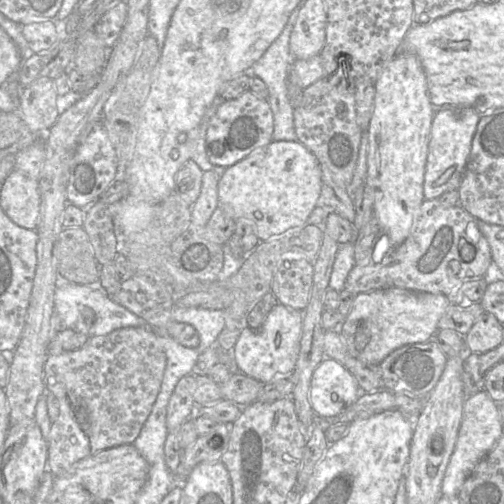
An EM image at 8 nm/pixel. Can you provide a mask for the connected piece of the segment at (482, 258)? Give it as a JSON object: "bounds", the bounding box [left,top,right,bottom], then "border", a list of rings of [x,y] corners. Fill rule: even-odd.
{"bounds":[344,199,494,296],"border":[[[439,199],[424,200],[407,239],[399,246],[392,246],[390,241],[389,250],[378,264],[355,265],[347,276],[344,288],[354,295],[385,288],[403,288],[415,292],[441,293],[446,296],[453,295],[461,284],[484,278],[488,273],[492,273],[494,268],[490,245],[481,231],[477,229],[477,236],[474,235],[473,238],[467,236],[466,229],[468,224],[472,222],[473,216],[460,205],[445,207]],[[462,238],[473,244],[476,249],[475,258],[471,262],[464,262],[459,254],[458,246]],[[452,260],[458,261],[460,264],[460,269],[457,273],[453,273],[449,267],[449,263]]]}

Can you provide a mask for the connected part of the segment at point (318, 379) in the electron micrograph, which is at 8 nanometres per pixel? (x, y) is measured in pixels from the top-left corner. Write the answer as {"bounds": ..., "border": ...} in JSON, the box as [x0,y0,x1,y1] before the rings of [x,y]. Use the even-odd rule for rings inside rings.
{"bounds":[309,360,360,416],"border":[[[322,360],[315,368],[309,399],[316,415],[337,416],[353,405],[360,394],[355,377],[336,360]]]}

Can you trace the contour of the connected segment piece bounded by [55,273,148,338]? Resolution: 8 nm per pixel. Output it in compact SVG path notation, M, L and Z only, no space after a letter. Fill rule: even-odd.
M59 273L55 291L55 313L59 318L62 329L71 329L85 334L89 338L107 335L120 328L148 326L143 318L113 301L100 287L71 283L61 277ZM85 309L94 311L95 319L93 323L88 323L84 317Z

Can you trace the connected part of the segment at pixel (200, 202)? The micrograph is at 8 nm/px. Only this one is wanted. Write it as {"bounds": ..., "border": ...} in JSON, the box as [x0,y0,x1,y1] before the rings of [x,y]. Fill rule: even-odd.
{"bounds":[191,170,220,226],"border":[[[212,170],[205,171],[200,195],[191,208],[191,222],[205,226],[219,206],[218,183],[220,176]]]}

